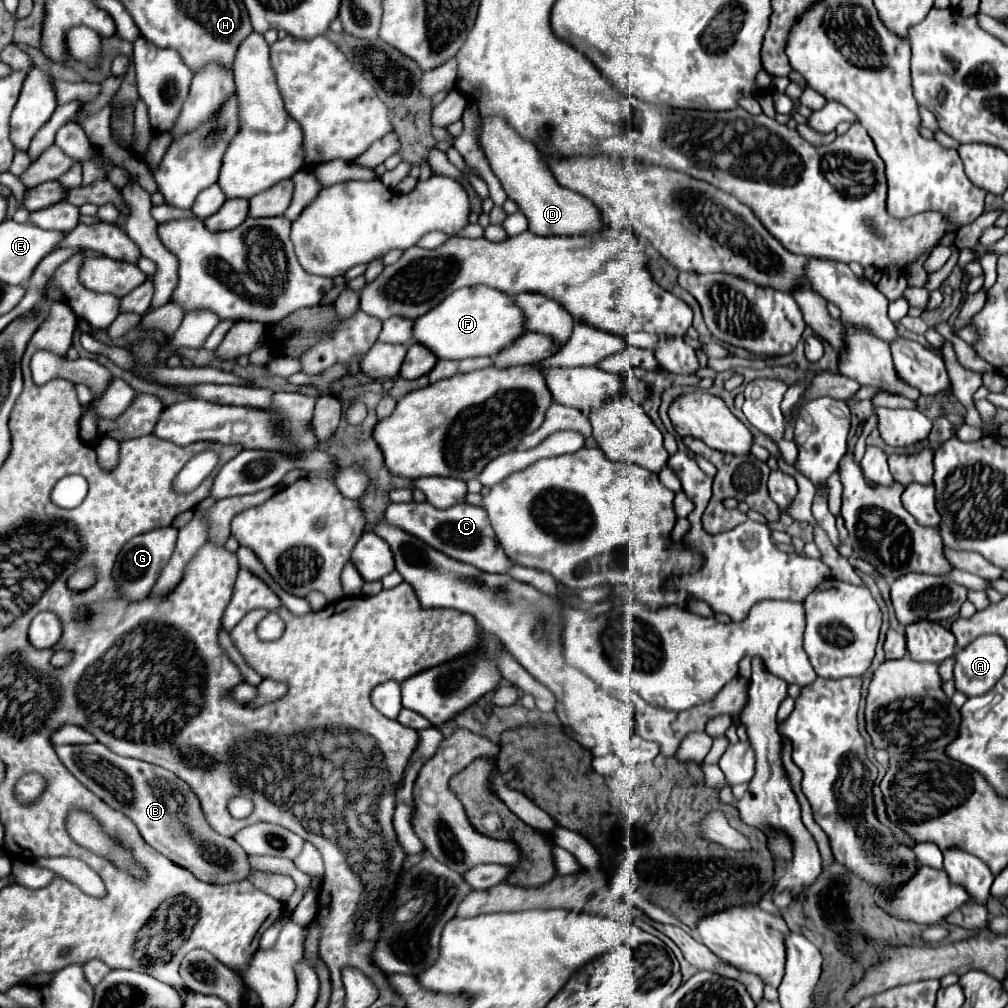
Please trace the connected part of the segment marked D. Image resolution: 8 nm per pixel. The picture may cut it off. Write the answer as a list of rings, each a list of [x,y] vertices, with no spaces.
[[[479,116],[479,146],[489,160],[493,174],[503,184],[507,196],[517,202],[519,210],[529,220],[529,230],[539,236],[575,236],[575,234],[591,234],[601,230],[605,224],[601,220],[599,210],[585,200],[581,194],[571,194],[571,190],[563,190],[555,186],[555,178],[543,170],[543,162],[539,162],[539,154],[535,154],[535,144],[523,140],[503,116]]]

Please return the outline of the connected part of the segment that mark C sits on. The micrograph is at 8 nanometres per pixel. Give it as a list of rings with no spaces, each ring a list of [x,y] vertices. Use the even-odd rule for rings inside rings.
[[[429,502],[389,504],[389,508],[385,512],[385,520],[393,522],[401,530],[421,538],[431,548],[447,554],[449,558],[471,564],[481,572],[501,574],[515,564],[503,554],[503,550],[499,550],[499,544],[495,542],[495,534],[491,532],[491,524],[487,522],[487,512],[481,506],[471,506],[467,502],[461,502],[451,508],[439,510],[439,508],[431,506]]]

